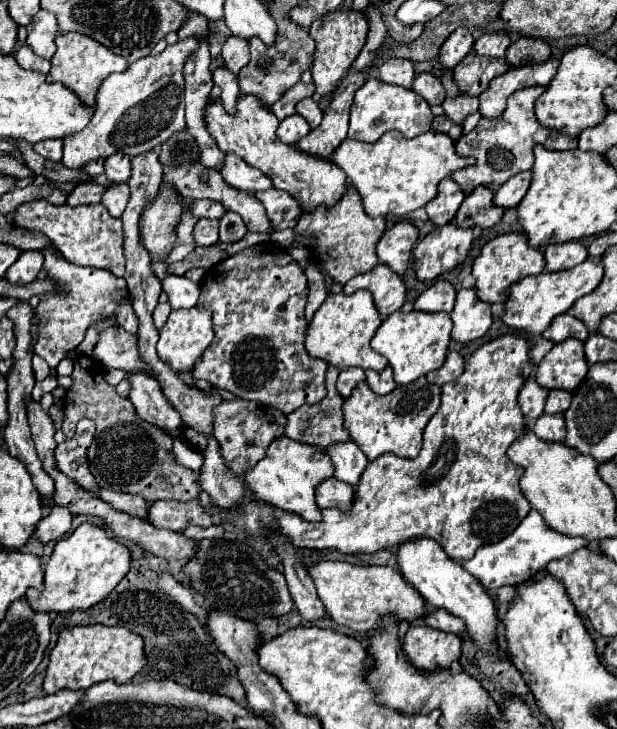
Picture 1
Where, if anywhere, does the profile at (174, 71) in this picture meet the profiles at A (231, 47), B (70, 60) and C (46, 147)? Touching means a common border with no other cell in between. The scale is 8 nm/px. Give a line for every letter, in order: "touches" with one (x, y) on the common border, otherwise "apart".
A: apart
B: touches (104, 80)
C: touches (62, 150)

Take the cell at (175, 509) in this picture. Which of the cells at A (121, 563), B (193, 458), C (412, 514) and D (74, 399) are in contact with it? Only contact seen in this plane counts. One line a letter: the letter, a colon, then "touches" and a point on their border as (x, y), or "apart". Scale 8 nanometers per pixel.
A: apart
B: apart
C: touches (207, 512)
D: touches (173, 499)

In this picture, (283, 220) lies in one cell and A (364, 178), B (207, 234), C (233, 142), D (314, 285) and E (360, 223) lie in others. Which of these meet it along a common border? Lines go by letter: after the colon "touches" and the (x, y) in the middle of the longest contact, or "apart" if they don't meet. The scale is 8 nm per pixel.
A: apart
B: apart
C: touches (291, 196)
D: apart
E: touches (297, 220)

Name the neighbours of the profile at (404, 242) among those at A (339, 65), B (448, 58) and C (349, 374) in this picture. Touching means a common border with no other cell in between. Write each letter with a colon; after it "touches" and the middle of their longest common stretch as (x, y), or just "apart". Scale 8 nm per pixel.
A: apart
B: apart
C: apart

